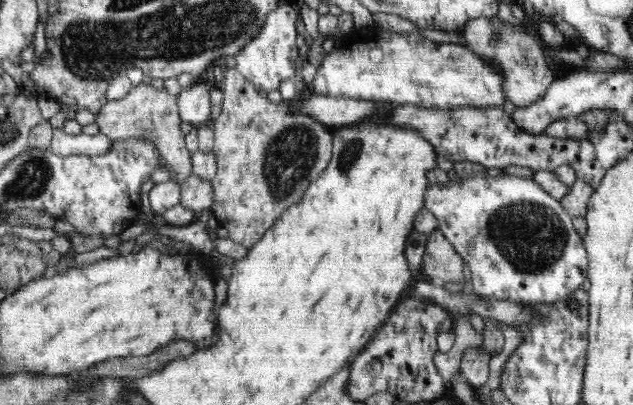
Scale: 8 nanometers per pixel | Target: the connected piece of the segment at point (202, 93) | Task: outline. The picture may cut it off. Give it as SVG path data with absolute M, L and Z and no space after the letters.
M194 82L177 95L179 116L193 127L205 124L211 114L211 98L205 83Z

